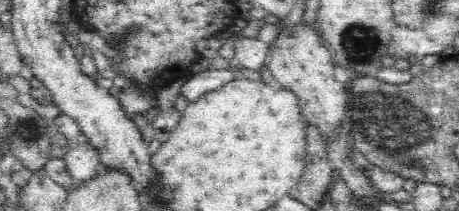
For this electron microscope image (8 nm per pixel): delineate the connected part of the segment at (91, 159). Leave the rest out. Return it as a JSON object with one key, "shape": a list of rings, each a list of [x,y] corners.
{"shape":[[[83,140],[76,148],[67,149],[63,160],[73,186],[89,184],[104,171],[98,153],[87,140]]]}

